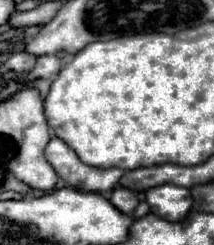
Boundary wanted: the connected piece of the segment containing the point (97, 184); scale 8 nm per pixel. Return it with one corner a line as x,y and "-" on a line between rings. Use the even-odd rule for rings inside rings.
52,138
48,142
44,156
56,174
76,190
110,192
116,188
122,176
120,168
94,168
80,162
74,150
60,138

